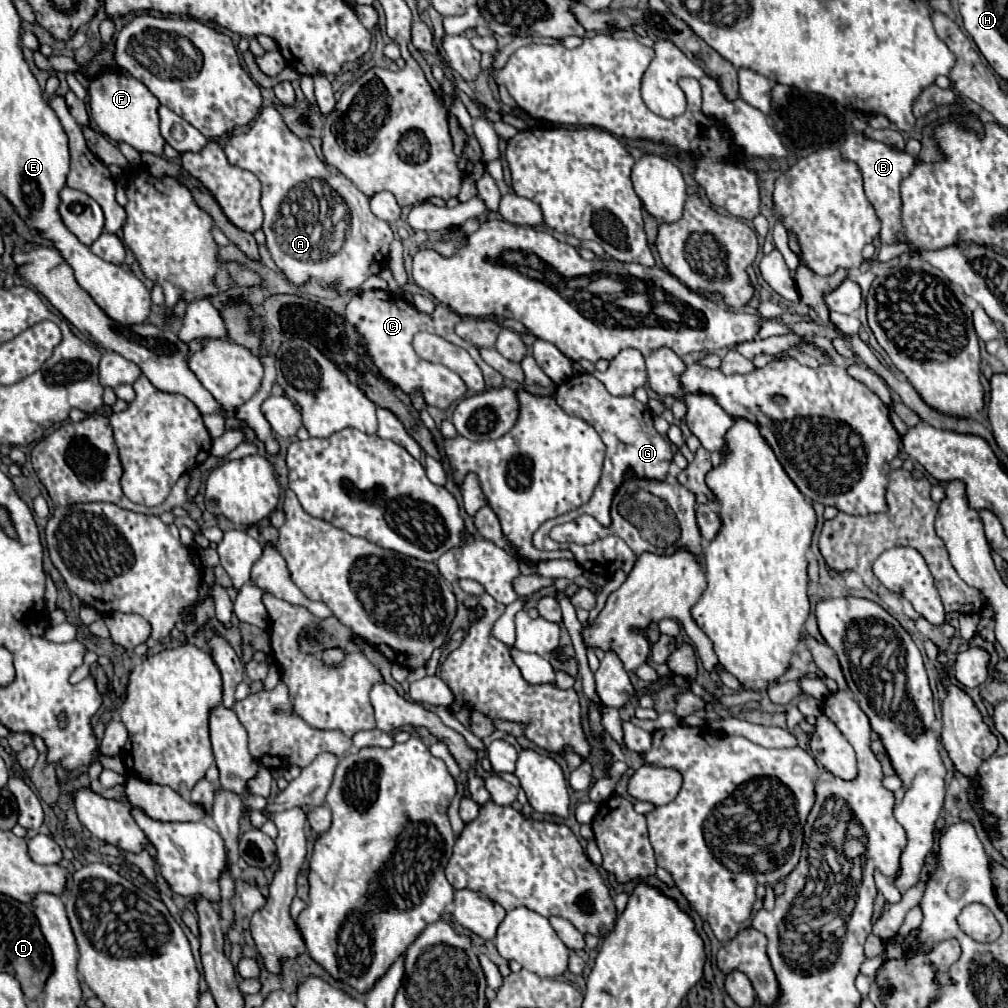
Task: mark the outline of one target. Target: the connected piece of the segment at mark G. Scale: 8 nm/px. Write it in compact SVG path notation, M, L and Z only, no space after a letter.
M573 375L573 377L569 377L563 385L557 387L555 399L557 399L559 407L565 413L587 421L599 433L599 437L603 439L607 449L605 449L605 461L603 461L603 469L601 469L601 479L599 479L593 495L591 495L591 499L585 505L581 505L581 507L577 507L577 509L573 509L573 511L569 511L569 513L565 513L561 517L545 521L537 529L537 533L533 535L533 545L537 549L543 549L543 551L563 549L561 543L555 543L549 537L549 531L551 531L551 527L555 527L559 523L565 523L565 521L571 521L581 513L591 513L599 523L603 523L607 527L611 523L611 517L609 517L611 499L615 495L615 489L621 485L625 473L631 469L639 477L665 479L667 471L669 471L669 461L673 459L673 451L671 451L669 441L663 435L659 435L655 431L655 427L653 427L653 413L649 411L649 407L639 403L631 395L625 395L625 397L609 395L609 391L605 391L605 385L599 379L595 379L593 375Z

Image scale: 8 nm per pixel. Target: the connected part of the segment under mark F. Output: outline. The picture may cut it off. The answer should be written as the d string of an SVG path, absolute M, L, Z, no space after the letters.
M112 70L105 71L90 81L88 97L90 116L103 135L107 135L115 143L125 141L141 153L163 155L165 139L159 133L159 115L157 115L159 101L141 81L133 79L123 71L119 73L113 73Z

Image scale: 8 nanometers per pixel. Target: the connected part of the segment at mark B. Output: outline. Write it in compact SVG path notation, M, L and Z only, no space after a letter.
M855 133L851 137L847 137L847 141L841 145L841 157L847 161L857 163L861 175L863 175L863 187L865 187L865 195L871 201L871 205L877 211L877 217L881 221L881 231L879 231L879 239L883 245L897 245L899 243L899 233L903 231L903 223L901 223L901 193L899 193L899 185L901 181L913 171L913 167L917 165L917 159L905 151L899 151L895 147L889 147L881 141L873 141L861 133Z

